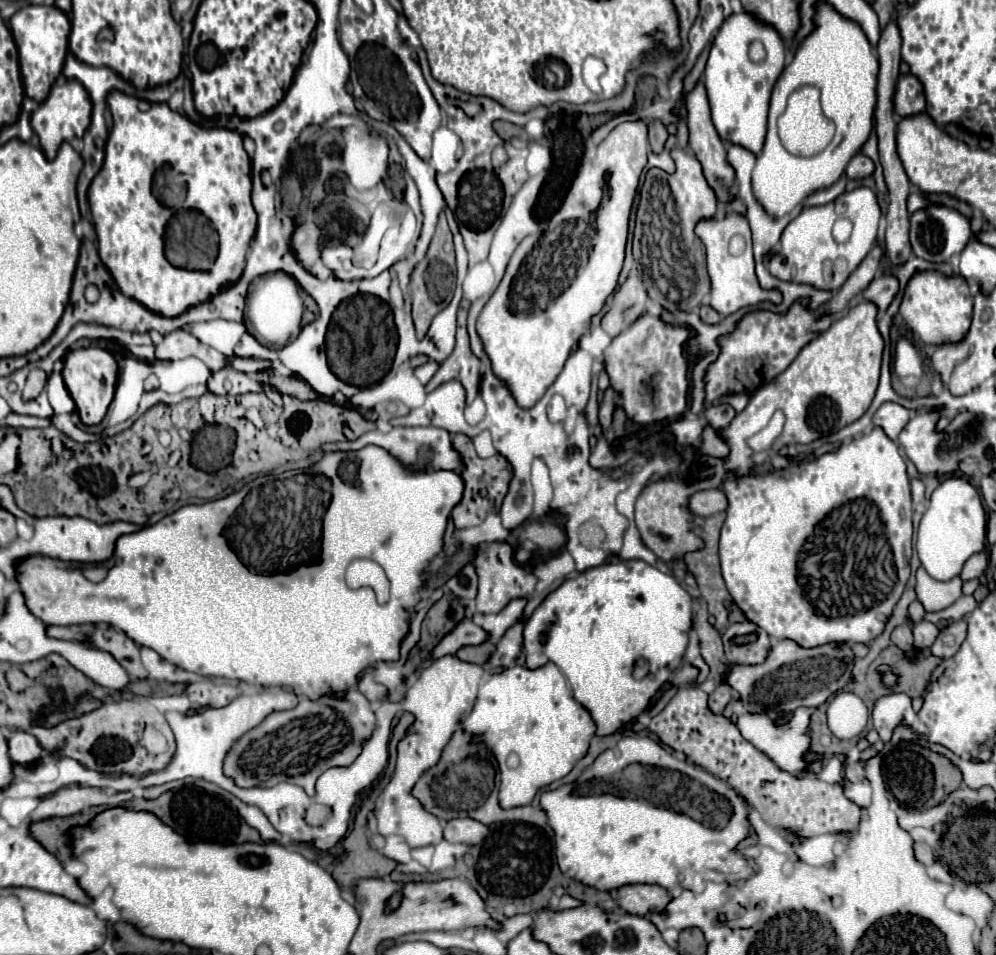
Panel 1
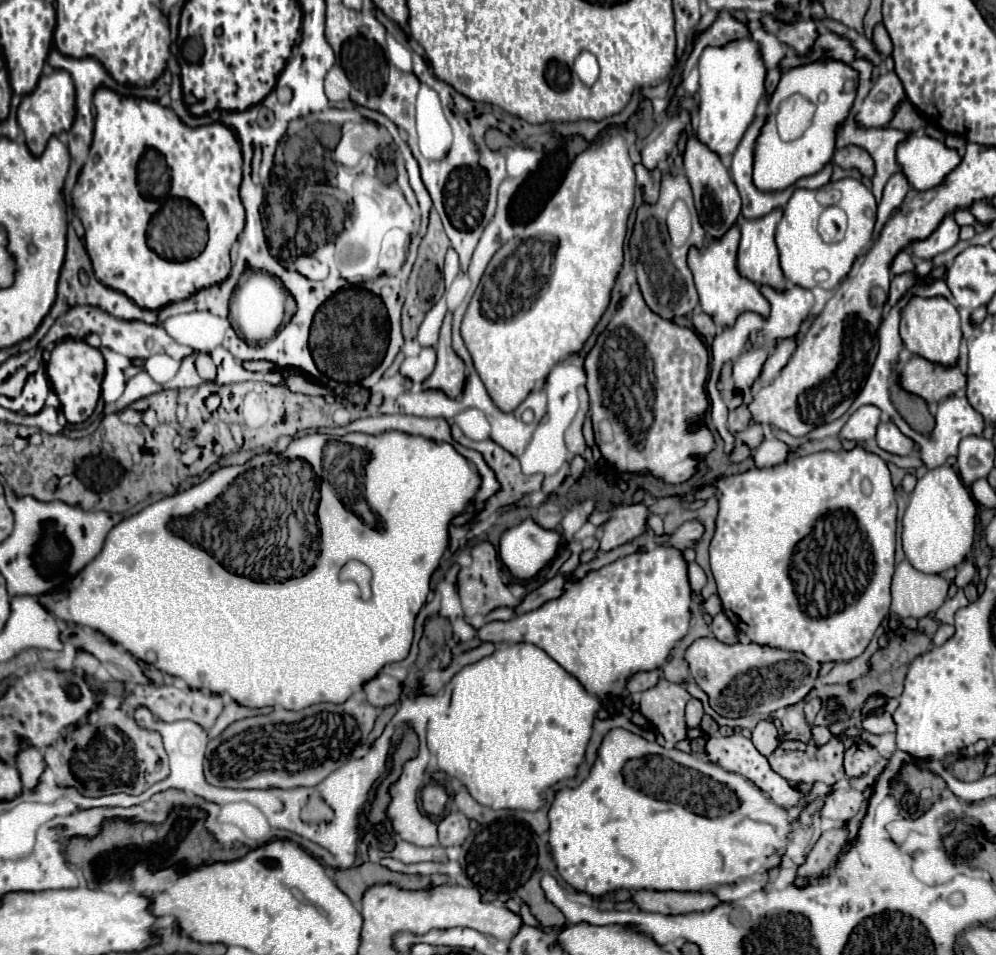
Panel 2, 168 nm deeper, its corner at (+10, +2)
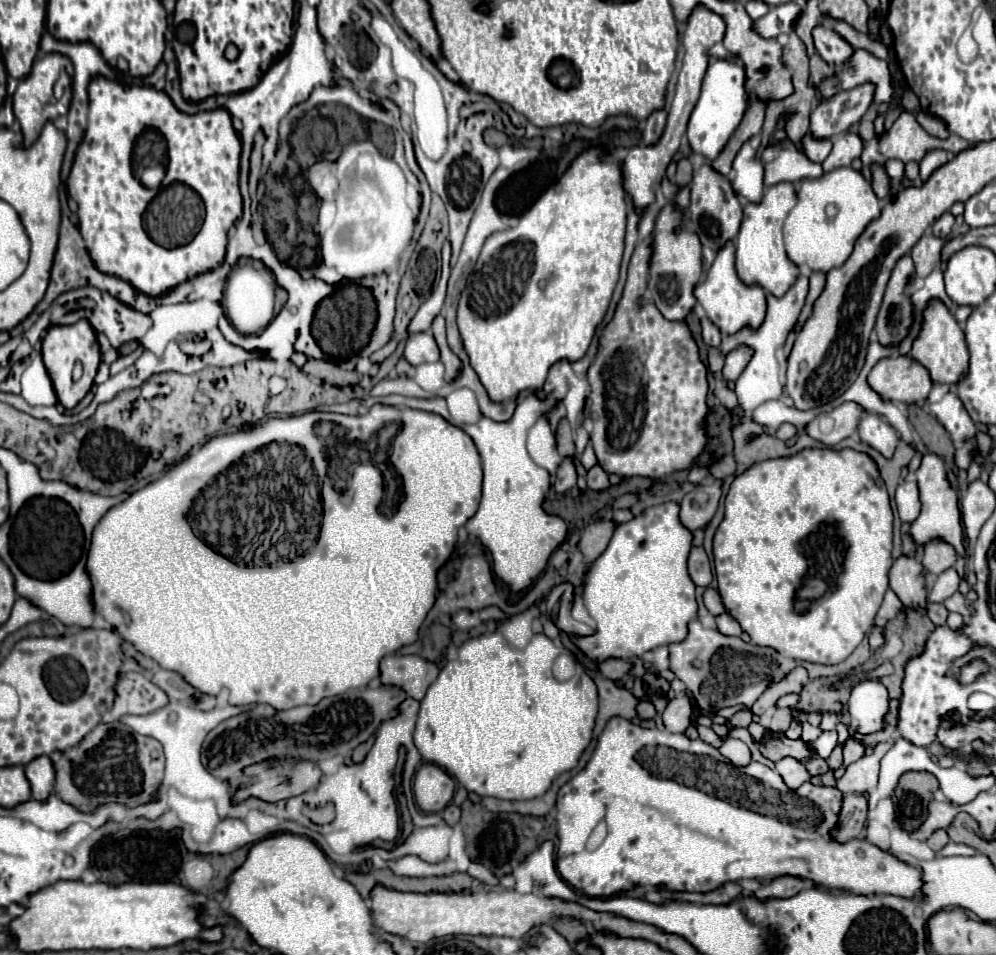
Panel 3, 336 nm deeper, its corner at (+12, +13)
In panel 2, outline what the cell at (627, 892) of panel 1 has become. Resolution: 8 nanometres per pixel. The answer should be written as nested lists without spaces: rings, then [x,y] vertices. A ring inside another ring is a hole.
[[[638,891],[634,901],[640,909],[664,915],[682,915],[694,911],[710,911],[720,905],[720,899],[710,893],[678,893],[678,891]]]

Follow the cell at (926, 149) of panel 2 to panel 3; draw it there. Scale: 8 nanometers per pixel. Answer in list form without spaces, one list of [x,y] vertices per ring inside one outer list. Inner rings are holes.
[[[936,148],[936,150],[930,150],[926,152],[926,156],[920,160],[920,178],[926,180],[938,166],[942,166],[944,162],[948,160],[948,152]]]

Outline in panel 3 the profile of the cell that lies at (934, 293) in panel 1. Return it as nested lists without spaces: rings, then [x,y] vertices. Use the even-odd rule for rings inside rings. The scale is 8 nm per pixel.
[[[930,300],[928,306],[924,308],[922,328],[920,328],[920,334],[916,336],[916,340],[912,344],[910,356],[930,370],[934,384],[938,384],[938,382],[950,382],[952,384],[952,382],[960,380],[960,376],[964,376],[964,368],[968,366],[968,348],[964,342],[964,332],[944,302]]]

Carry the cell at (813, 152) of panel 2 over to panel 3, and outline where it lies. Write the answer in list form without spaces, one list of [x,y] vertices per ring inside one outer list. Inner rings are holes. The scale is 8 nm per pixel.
[[[810,132],[806,136],[802,136],[802,152],[812,160],[812,162],[822,162],[828,152],[832,150],[832,142],[830,140],[816,140]]]

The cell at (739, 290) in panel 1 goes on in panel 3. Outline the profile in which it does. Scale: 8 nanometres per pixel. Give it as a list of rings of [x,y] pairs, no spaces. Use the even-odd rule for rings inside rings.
[[[726,242],[718,252],[712,262],[712,266],[706,272],[706,278],[696,284],[694,296],[698,304],[706,310],[708,318],[724,332],[724,334],[734,334],[746,324],[752,328],[758,328],[766,316],[766,292],[758,284],[744,284],[734,268],[734,242]]]

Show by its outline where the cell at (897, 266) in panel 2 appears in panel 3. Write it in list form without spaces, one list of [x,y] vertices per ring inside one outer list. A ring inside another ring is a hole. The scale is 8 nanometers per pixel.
[[[906,254],[896,262],[892,270],[892,278],[888,282],[884,302],[876,320],[876,332],[884,346],[898,344],[908,334],[908,328],[912,324],[912,304],[910,296],[904,292],[906,282],[914,278],[912,274],[914,264],[910,254]]]

